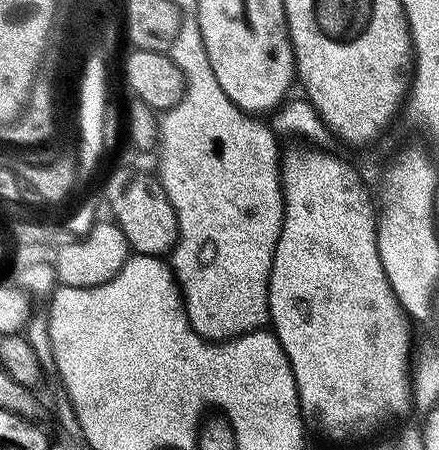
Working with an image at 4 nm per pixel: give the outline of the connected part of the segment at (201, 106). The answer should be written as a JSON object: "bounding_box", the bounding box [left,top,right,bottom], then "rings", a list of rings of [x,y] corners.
{"bounding_box":[157,19,283,342],"rings":[[[184,19],[180,23],[178,32],[170,41],[169,55],[171,61],[181,70],[185,78],[183,81],[183,93],[179,95],[179,101],[172,108],[166,109],[157,120],[157,153],[159,152],[158,179],[161,181],[165,194],[177,214],[179,223],[179,241],[169,256],[169,263],[173,269],[173,275],[178,283],[179,291],[183,293],[183,305],[187,308],[187,317],[191,328],[204,340],[218,342],[221,340],[233,340],[236,336],[243,336],[247,332],[260,331],[268,323],[267,310],[267,283],[271,280],[271,263],[275,257],[275,247],[279,241],[279,231],[283,225],[283,188],[279,185],[279,162],[281,159],[280,141],[273,131],[270,123],[263,124],[258,115],[243,112],[221,90],[217,78],[213,74],[213,66],[209,62],[209,54],[205,50],[205,42],[201,38],[201,30],[194,19]]]}

